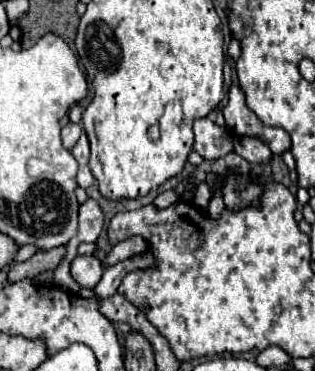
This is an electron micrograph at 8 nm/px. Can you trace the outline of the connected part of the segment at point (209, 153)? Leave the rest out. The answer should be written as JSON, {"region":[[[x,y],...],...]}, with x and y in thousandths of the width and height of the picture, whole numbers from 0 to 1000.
{"region":[[[632,318],[613,329],[613,361],[619,361],[619,410],[644,420],[651,431],[689,431],[708,426],[740,404],[733,361],[714,345],[695,345],[663,318]]]}

